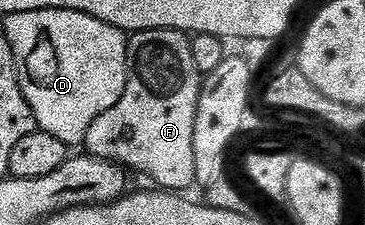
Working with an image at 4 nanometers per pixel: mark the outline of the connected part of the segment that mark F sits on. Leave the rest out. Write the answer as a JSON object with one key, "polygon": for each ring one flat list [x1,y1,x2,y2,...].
{"polygon":[[171,28,137,30,128,37,129,77,123,98,91,124,85,135,84,151,97,160,119,164,130,173,142,172,161,190,181,194,197,184,195,170,195,118,203,83,202,69,192,54,190,37]]}

